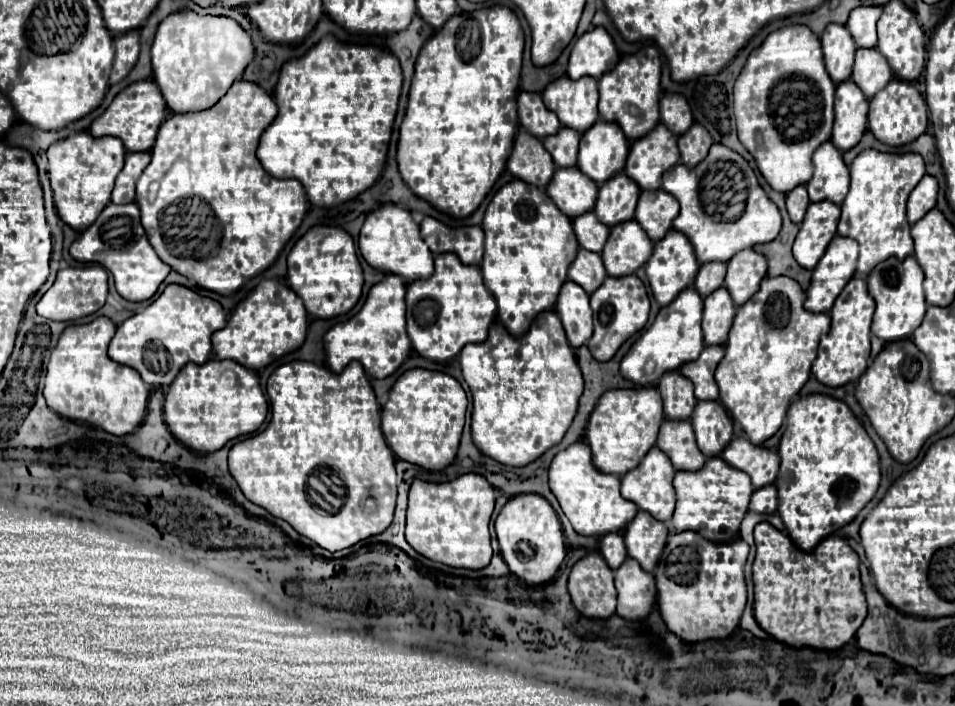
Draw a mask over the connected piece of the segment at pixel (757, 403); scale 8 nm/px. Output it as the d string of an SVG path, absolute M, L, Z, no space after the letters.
M764 277L760 291L754 293L744 305L738 307L730 337L726 343L726 355L716 369L716 383L720 387L720 401L734 421L738 421L754 445L762 445L782 425L786 409L792 397L804 387L810 377L810 367L816 359L820 337L830 329L828 313L810 313L804 309L806 293L798 281L790 277Z

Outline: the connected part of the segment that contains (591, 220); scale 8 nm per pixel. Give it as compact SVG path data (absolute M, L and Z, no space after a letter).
M592 211L576 217L572 225L574 225L574 233L578 237L580 247L584 247L588 251L596 251L596 253L600 253L604 249L610 229L604 223L598 223L598 219Z

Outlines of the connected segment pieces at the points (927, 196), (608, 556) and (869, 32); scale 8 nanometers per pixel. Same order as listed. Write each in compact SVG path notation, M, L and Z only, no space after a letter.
M924 175L922 181L914 187L914 191L908 197L908 223L910 225L914 225L930 209L936 207L936 195L938 195L938 181L936 181L936 177Z
M620 533L604 535L604 537L600 539L600 553L604 555L606 563L608 563L612 569L618 569L618 567L624 563L624 559L628 557L622 535L620 535Z
M856 7L846 23L850 35L858 47L876 47L876 23L882 15L882 7Z

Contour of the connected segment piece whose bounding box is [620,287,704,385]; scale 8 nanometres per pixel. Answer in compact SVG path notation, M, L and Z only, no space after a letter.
M688 287L682 291L674 303L660 309L650 329L646 329L640 339L630 347L626 357L620 363L620 371L628 381L634 381L636 385L654 385L662 373L676 371L682 363L698 359L698 355L704 349L702 329L702 297L694 291L694 287Z

